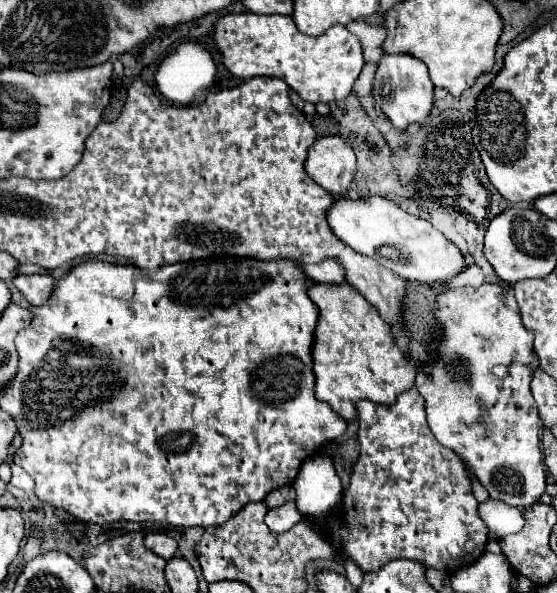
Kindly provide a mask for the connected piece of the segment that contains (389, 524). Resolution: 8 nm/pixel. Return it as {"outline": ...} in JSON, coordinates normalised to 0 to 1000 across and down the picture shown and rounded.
{"outline":[[[741,651],[720,661],[713,675],[698,685],[666,675],[645,675],[637,678],[637,688],[645,708],[648,759],[645,776],[634,782],[630,813],[627,823],[616,830],[612,853],[605,853],[605,860],[594,863],[594,874],[583,874],[583,880],[569,884],[558,874],[544,870],[533,860],[530,847],[515,847],[479,863],[476,884],[483,887],[483,894],[494,901],[508,901],[544,877],[558,880],[566,884],[569,897],[594,914],[601,927],[601,944],[616,951],[619,941],[630,944],[634,938],[637,951],[648,958],[652,968],[673,965],[713,941],[749,944],[759,948],[767,958],[795,961],[806,968],[849,951],[871,931],[874,887],[860,874],[860,847],[849,836],[846,806],[838,799],[831,776],[813,759],[792,752],[774,732],[763,708],[763,675],[749,661],[749,654]]]}

